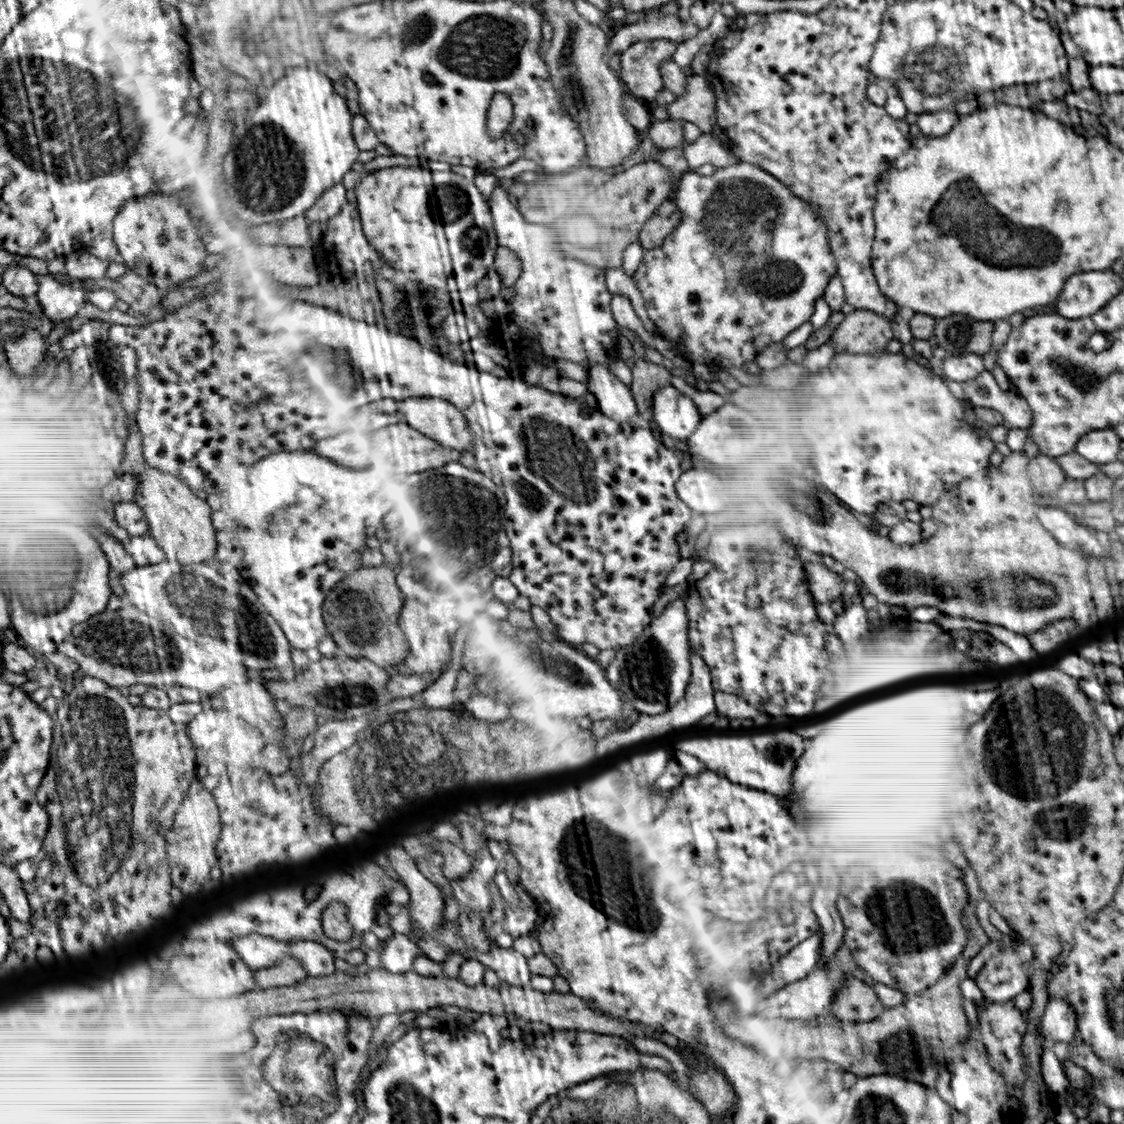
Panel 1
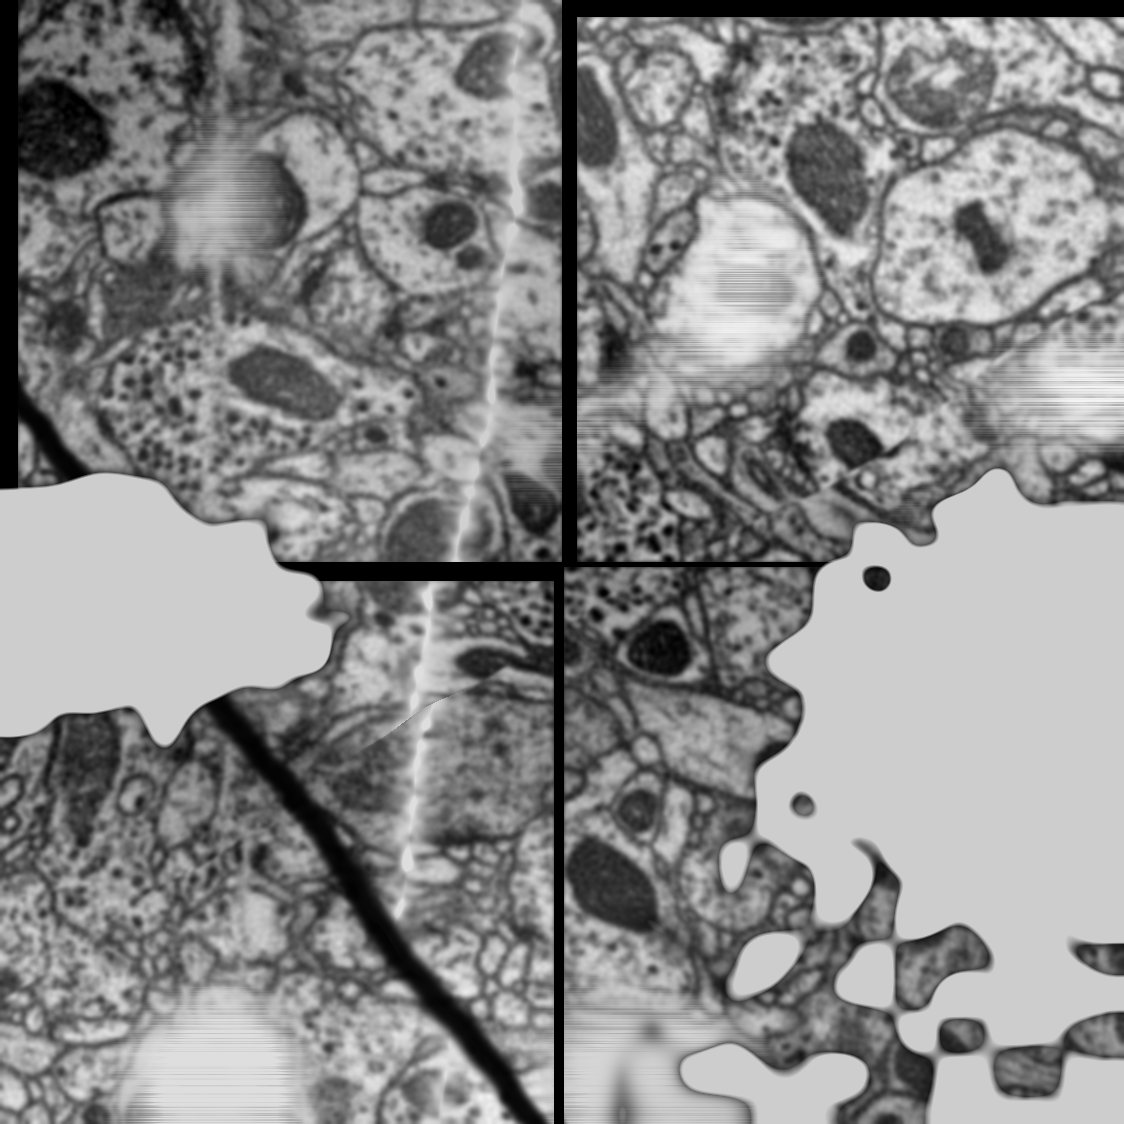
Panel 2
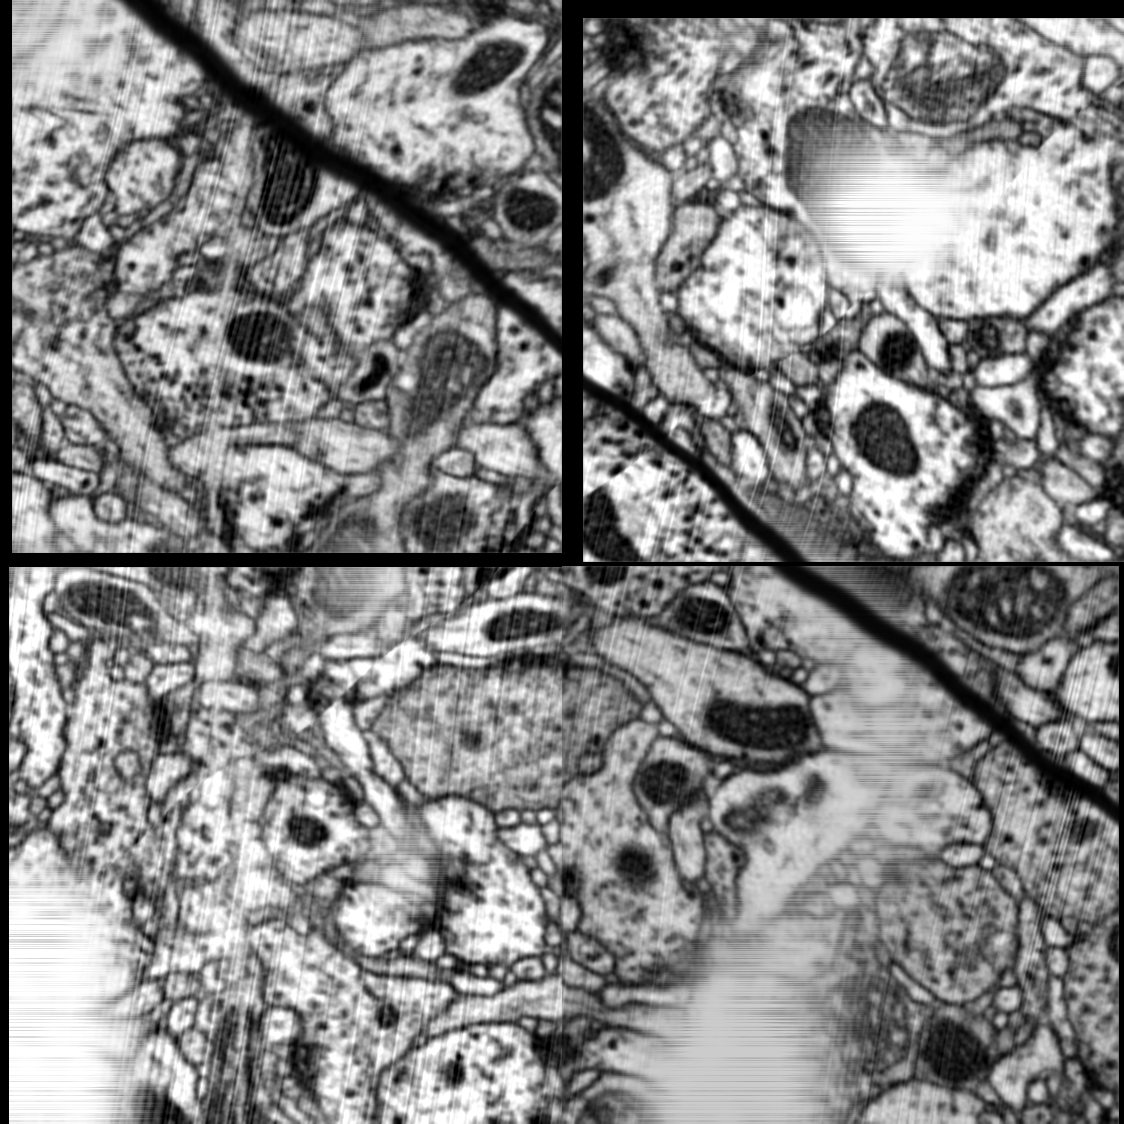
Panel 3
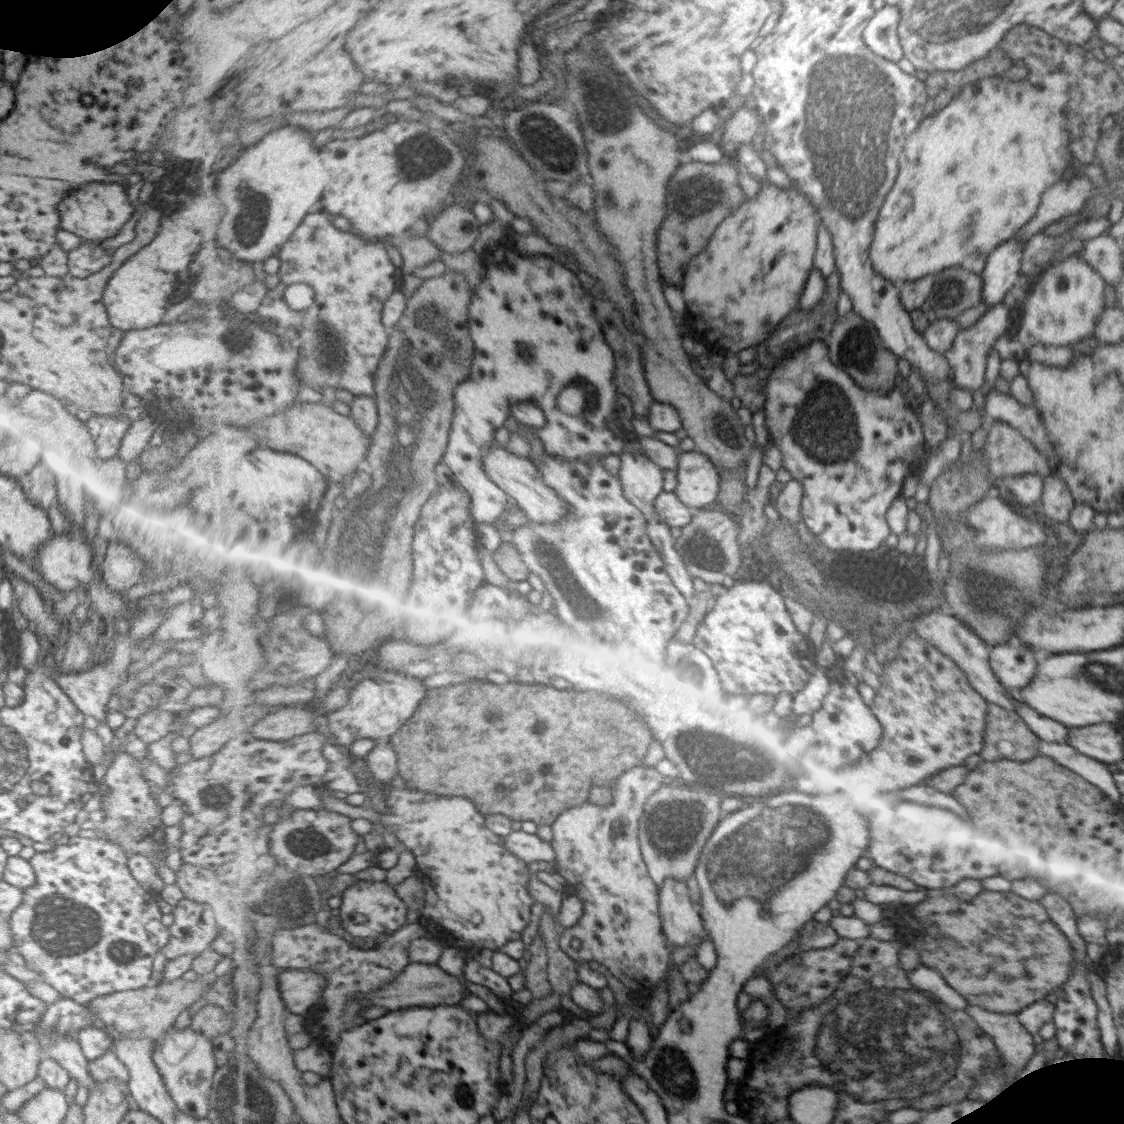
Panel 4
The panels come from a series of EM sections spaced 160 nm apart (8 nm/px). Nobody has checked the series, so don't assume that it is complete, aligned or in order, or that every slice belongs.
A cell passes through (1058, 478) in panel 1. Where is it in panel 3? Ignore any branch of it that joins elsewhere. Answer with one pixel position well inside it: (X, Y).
(1063, 485)

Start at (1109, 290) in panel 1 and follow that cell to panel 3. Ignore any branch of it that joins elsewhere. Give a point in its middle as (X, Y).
(1099, 283)

